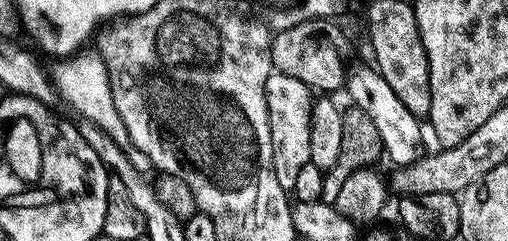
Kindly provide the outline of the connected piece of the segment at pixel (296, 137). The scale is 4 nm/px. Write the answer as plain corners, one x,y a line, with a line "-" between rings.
274,71
266,79
264,94
268,108
270,123
270,139
272,140
272,170
276,173
278,187
291,191
298,179
298,171
311,162
310,155
310,123
312,110
309,86
303,81
288,77
285,73

